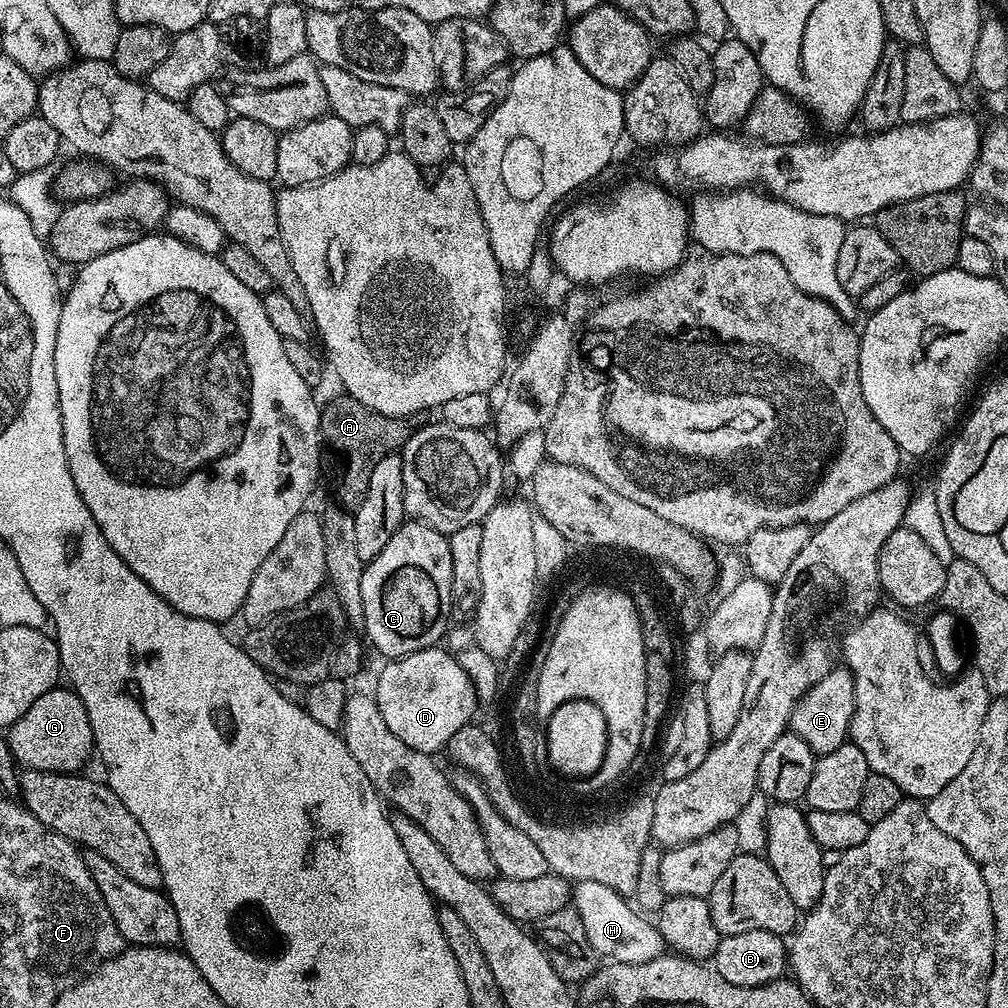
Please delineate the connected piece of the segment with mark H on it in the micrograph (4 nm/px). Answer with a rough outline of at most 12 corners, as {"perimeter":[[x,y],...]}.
{"perimeter":[[602,882],[570,901],[588,945],[614,964],[665,955],[655,923]]}

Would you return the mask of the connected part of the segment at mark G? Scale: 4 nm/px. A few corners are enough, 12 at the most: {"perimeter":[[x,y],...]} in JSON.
{"perimeter":[[68,686],[42,694],[7,729],[17,765],[76,774],[92,727]]}

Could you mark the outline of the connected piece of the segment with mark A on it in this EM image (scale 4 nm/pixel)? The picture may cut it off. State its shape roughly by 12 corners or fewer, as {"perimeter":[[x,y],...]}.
{"perimeter":[[347,394],[320,410],[336,451],[339,507],[362,506],[370,474],[410,435]]}

